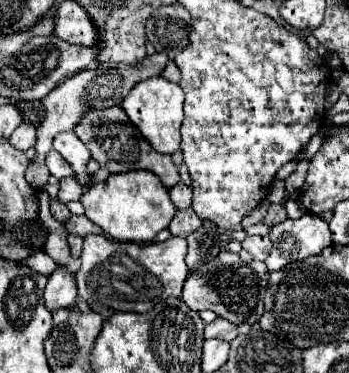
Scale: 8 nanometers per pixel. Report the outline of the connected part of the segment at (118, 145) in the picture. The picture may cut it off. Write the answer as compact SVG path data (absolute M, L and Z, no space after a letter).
M119 105L109 107L109 109L87 109L73 131L83 141L83 145L91 151L91 157L109 173L147 169L147 171L153 171L165 187L173 187L173 183L181 181L177 167L171 161L171 155L155 151L149 145L149 141L137 131L137 127L129 121L129 117Z

